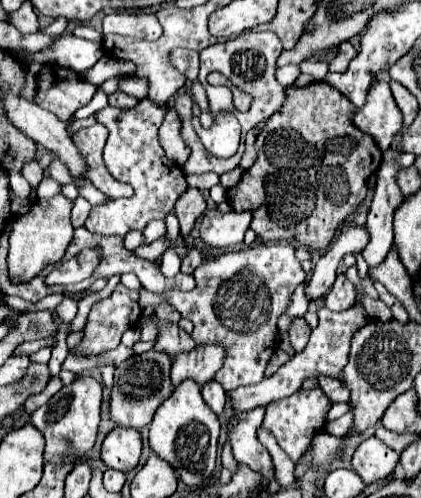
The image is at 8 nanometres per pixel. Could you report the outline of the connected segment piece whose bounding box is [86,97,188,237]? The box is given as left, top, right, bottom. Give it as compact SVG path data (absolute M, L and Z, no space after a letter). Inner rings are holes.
M148 97L128 111L114 109L114 107L104 107L96 111L98 123L110 123L106 127L110 135L104 147L104 163L118 181L132 183L134 195L130 199L116 199L116 201L108 201L106 205L94 207L94 211L86 221L88 231L98 235L124 237L128 231L134 231L134 229L142 231L152 219L166 219L166 215L174 213L174 205L188 185L186 185L182 167L180 165L172 167L158 143L158 129L164 121L166 111L168 111L166 103L156 103L156 101L150 101Z

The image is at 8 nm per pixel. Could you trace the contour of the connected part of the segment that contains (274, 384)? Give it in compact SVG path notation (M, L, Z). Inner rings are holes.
M358 303L352 309L348 309L346 313L334 313L334 311L326 309L326 307L322 307L318 311L318 327L312 329L306 347L298 355L294 355L288 363L284 363L272 377L256 383L256 385L246 385L246 387L238 387L238 389L230 391L230 401L232 401L234 413L250 411L250 409L254 409L258 405L268 405L270 401L278 401L278 399L290 397L302 387L304 379L310 379L310 377L326 375L326 377L342 381L342 369L346 367L348 353L350 353L350 339L368 321L370 319L368 319L362 303Z

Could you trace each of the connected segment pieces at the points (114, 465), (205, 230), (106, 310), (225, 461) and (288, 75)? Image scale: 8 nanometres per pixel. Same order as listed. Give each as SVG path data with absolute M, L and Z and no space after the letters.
M116 427L106 435L102 443L102 461L106 463L106 467L122 473L132 471L138 465L140 453L142 453L142 441L136 429Z
M218 209L206 211L200 223L200 239L208 247L230 249L242 243L244 233L250 227L250 221L252 221L250 213L236 213L236 211L220 213Z
M118 285L108 299L92 307L86 323L86 335L80 343L80 355L98 355L116 349L122 333L134 327L140 315L139 292Z
M226 441L224 449L222 449L222 465L224 465L224 469L228 469L228 471L232 471L232 473L234 473L234 469L236 469L236 459L234 459L234 455L232 455L232 447L229 441Z
M286 65L286 67L280 67L280 69L276 71L276 81L278 81L280 85L284 85L284 87L290 87L290 85L298 79L298 75L300 75L298 65Z

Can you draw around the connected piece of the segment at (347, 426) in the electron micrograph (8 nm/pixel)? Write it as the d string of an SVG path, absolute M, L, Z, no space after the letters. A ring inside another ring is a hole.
M350 413L342 415L342 417L336 419L336 421L326 423L326 431L328 431L330 435L336 435L336 437L344 437L350 429L352 429L352 415L350 415Z

